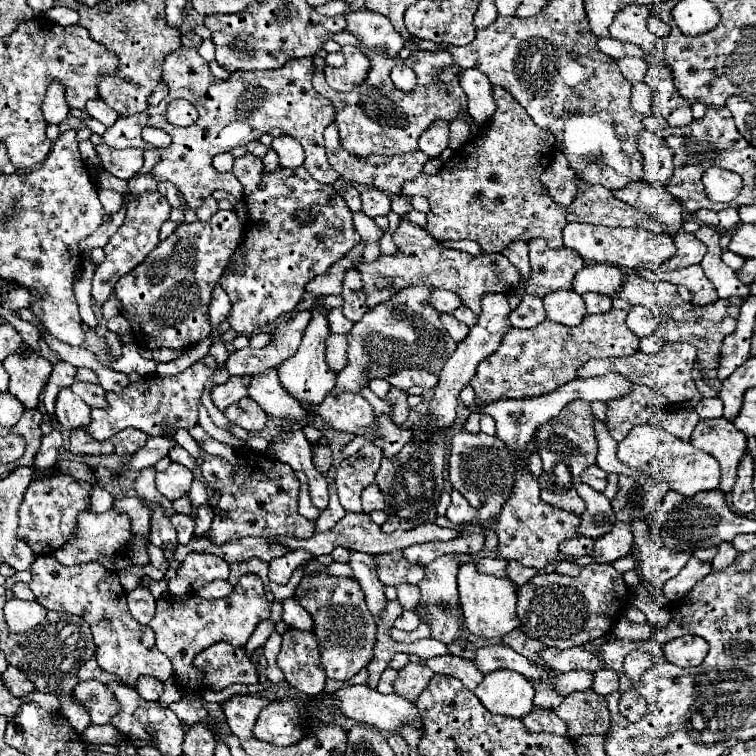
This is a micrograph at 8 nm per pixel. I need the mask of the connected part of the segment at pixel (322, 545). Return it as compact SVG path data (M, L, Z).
M347 512L337 524L335 528L323 532L323 534L313 534L309 540L289 540L289 538L271 538L277 540L279 544L287 546L287 548L303 548L315 556L323 556L323 554L331 554L335 546L345 546L345 548L353 548L359 552L369 552L369 554L381 554L381 552L395 552L395 550L405 550L413 544L423 544L423 542L433 542L433 540L453 540L459 536L457 528L441 528L433 522L421 524L413 530L395 530L391 534L385 534L381 530L381 526L373 524L373 520L369 520L369 514L365 512Z

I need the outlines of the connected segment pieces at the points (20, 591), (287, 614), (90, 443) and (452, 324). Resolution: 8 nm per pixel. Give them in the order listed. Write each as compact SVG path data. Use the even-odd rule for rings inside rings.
M17 582L17 584L13 584L13 598L19 598L19 600L33 600L35 596L33 596L33 592L31 592L31 588L29 588L29 584L25 584L25 582Z
M289 598L283 602L283 622L287 626L293 626L293 628L301 628L301 630L313 630L313 618L311 614L299 606L299 602L295 598Z
M77 430L69 436L69 452L71 454L111 454L115 448L109 440L93 440L85 432Z
M441 314L441 322L443 322L443 326L445 326L447 332L449 332L449 336L451 336L455 342L463 340L463 338L469 334L469 326L467 326L467 324L461 324L453 314Z

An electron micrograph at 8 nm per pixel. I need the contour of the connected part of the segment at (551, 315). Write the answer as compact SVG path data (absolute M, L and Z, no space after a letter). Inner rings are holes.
M557 290L543 298L547 318L563 326L577 326L585 316L585 302L573 290Z

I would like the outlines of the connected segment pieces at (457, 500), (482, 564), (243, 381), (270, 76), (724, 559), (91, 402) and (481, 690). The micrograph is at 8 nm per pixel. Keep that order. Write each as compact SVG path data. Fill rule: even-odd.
M453 488L453 494L451 494L451 506L447 508L447 518L453 522L453 524L463 524L463 522L473 522L477 520L477 508L473 508L455 488Z
M481 558L481 560L477 562L477 568L479 568L479 572L485 572L485 574L505 576L507 562L501 560L501 558Z
M231 376L225 384L219 384L213 388L213 404L223 412L229 404L241 400L247 396L247 386L249 386L249 376Z
M183 46L165 58L163 80L169 84L169 96L159 106L151 106L141 114L117 118L117 122L105 130L103 140L113 148L149 150L149 144L141 140L141 128L143 128L141 120L165 120L165 130L171 134L173 144L169 148L159 150L161 158L153 166L151 176L157 182L169 180L171 184L175 184L175 188L185 196L191 210L197 210L203 204L203 200L213 194L213 190L207 188L207 184L211 184L213 156L221 152L231 152L233 148L243 146L245 140L247 142L259 140L273 128L281 128L287 136L295 138L303 146L307 156L303 166L313 174L315 180L323 184L333 184L333 180L337 180L339 174L327 162L323 130L335 122L335 108L327 98L323 98L313 90L311 78L313 78L313 60L299 58L289 60L285 66L277 70L231 72L227 80L219 80L211 74L209 64L197 54L195 48ZM175 98L189 100L199 112L199 118L193 126L177 128L167 122L165 108ZM183 186L187 186L187 192L183 192Z
M731 542L719 544L719 552L717 552L717 556L713 558L713 562L711 562L711 570L719 572L721 568L727 568L727 564L731 564L731 562L735 560L735 554L737 554L737 550L733 548Z
M75 380L71 390L91 408L107 408L109 406L107 400L105 400L105 390L99 384L89 384L89 382L77 382Z
M497 670L487 674L475 694L493 714L521 720L533 712L533 684L513 670Z

